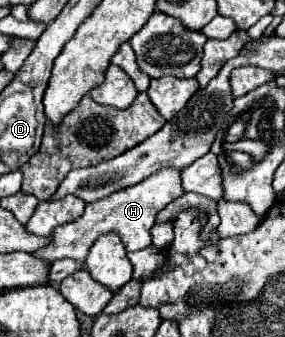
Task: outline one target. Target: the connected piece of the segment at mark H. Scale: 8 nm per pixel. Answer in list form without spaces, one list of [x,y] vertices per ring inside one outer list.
[[[165,168],[163,172],[157,172],[155,176],[149,176],[147,180],[143,180],[135,186],[129,186],[129,188],[119,190],[119,192],[103,198],[103,200],[87,204],[81,218],[55,228],[53,234],[49,236],[49,244],[35,250],[33,256],[41,258],[47,264],[53,264],[61,258],[71,258],[71,260],[77,260],[77,262],[85,262],[91,244],[101,234],[107,234],[107,232],[119,232],[119,236],[121,236],[123,244],[127,246],[127,250],[143,250],[151,244],[149,230],[155,224],[157,212],[161,212],[169,202],[173,202],[181,194],[183,194],[181,172]]]

